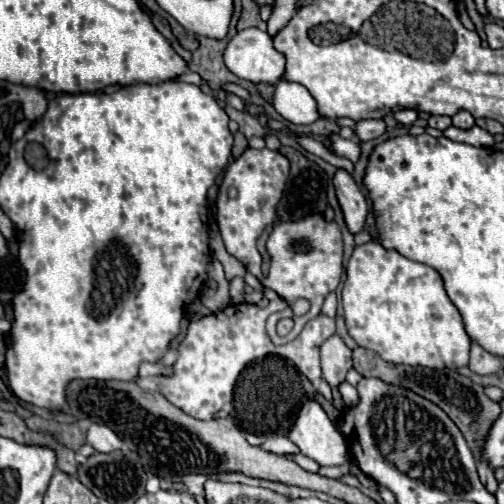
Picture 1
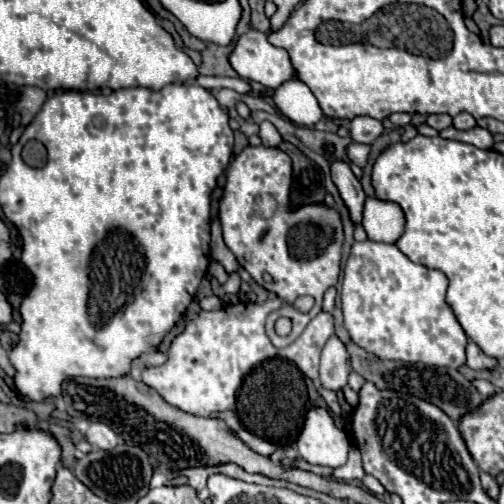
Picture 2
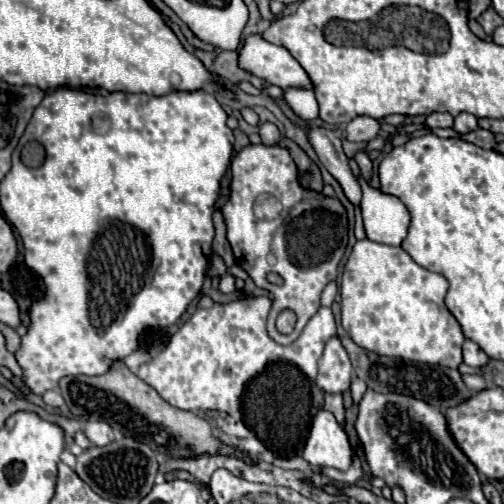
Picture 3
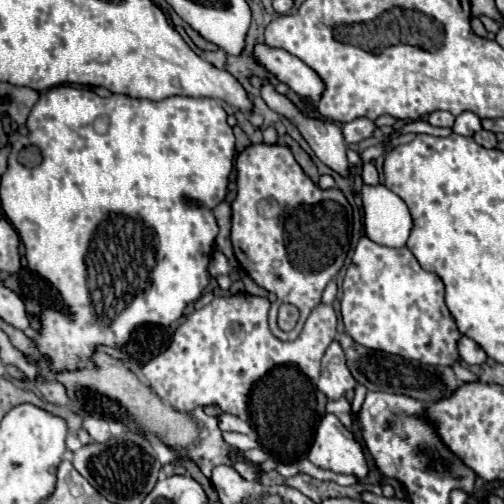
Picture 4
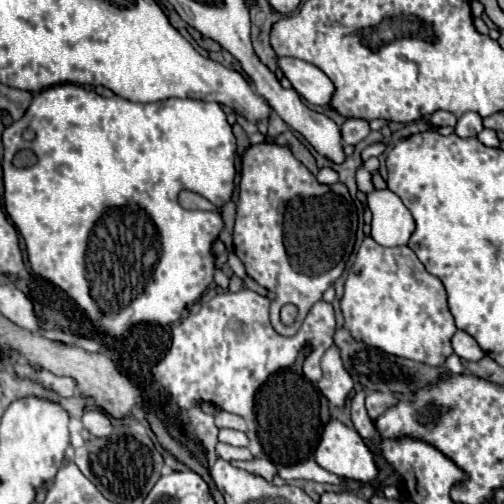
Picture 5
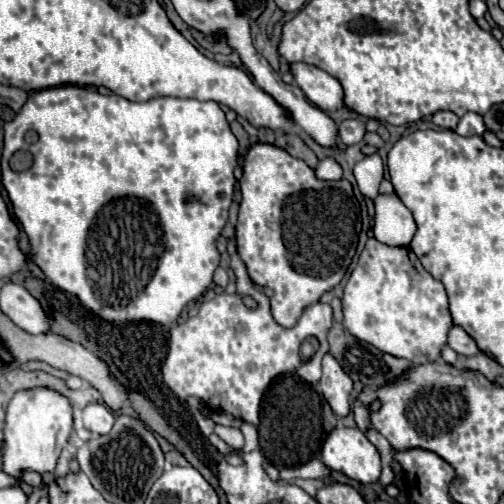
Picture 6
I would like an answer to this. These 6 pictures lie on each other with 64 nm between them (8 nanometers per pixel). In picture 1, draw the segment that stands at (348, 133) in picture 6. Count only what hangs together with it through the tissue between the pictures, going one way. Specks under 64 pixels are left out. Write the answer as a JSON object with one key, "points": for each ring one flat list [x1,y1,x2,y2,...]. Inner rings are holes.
{"points":[[360,120,356,124,356,136,364,142,364,140,374,140,380,134,386,132,386,124,384,120]]}

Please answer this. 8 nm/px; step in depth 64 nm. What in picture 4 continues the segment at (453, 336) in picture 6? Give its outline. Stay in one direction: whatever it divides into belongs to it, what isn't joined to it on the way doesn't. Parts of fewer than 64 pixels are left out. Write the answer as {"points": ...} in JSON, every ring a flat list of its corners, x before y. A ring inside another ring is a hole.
{"points":[[462,336,460,342,458,342,458,350,460,350,460,358,466,362,466,364,482,364,488,356,486,352,470,338]]}

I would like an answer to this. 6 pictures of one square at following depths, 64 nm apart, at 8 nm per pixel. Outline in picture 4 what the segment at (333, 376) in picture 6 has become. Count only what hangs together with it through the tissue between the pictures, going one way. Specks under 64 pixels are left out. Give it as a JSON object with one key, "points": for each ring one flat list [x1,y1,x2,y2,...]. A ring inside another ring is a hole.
{"points":[[334,340,322,356,322,370,320,370,318,390,322,390,330,400,336,400,336,398,344,396,346,390,352,390,354,386,356,386,356,380,348,372,344,350]]}

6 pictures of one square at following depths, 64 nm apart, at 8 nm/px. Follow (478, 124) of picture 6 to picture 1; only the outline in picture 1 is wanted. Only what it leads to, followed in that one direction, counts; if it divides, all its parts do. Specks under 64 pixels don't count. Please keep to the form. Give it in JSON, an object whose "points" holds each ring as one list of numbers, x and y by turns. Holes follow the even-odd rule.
{"points":[[460,110,458,114,452,116,452,124,454,124,456,128,472,128,472,126,474,126,474,118,472,118,470,112]]}

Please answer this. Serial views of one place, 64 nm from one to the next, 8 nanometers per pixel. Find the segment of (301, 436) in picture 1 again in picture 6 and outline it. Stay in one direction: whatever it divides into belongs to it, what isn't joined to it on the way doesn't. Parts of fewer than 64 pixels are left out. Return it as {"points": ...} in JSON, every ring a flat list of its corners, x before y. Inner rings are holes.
{"points":[[336,426,326,436,326,442,320,452,320,460,326,468,330,468,334,472,342,472,360,484,372,484,372,482,378,482,378,478,380,478,380,454,358,428]]}

